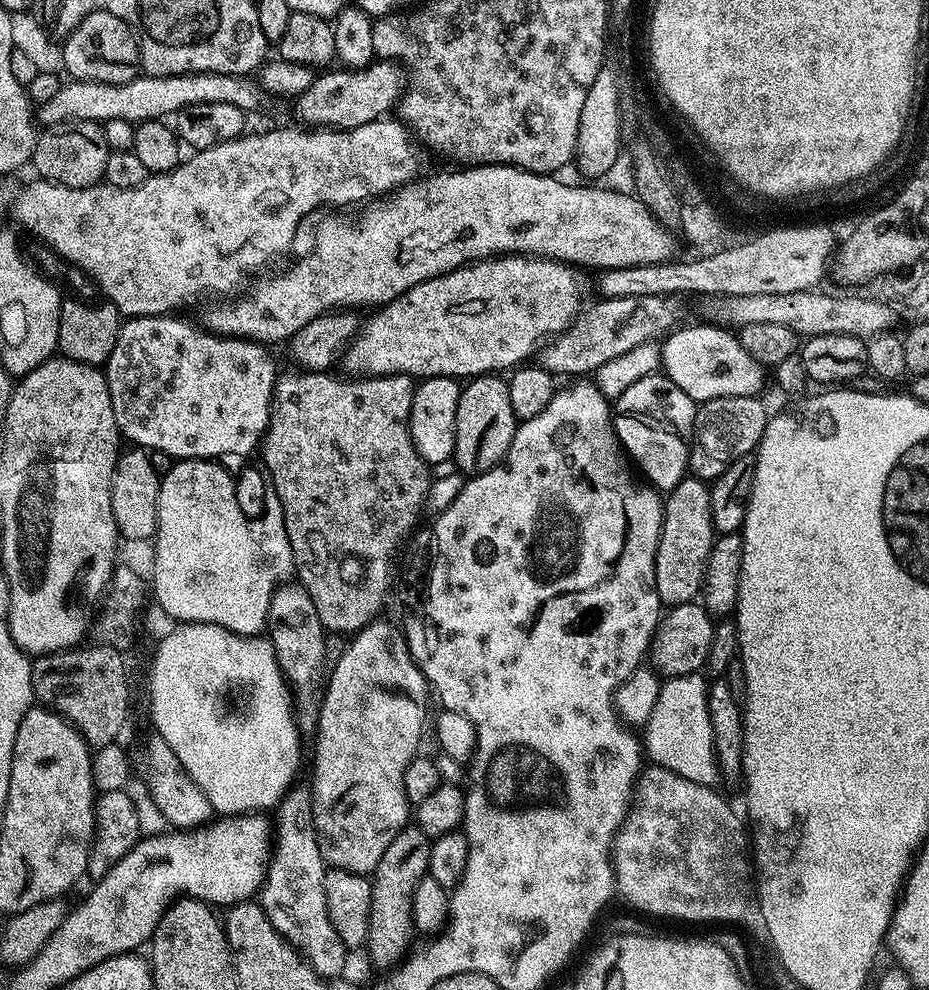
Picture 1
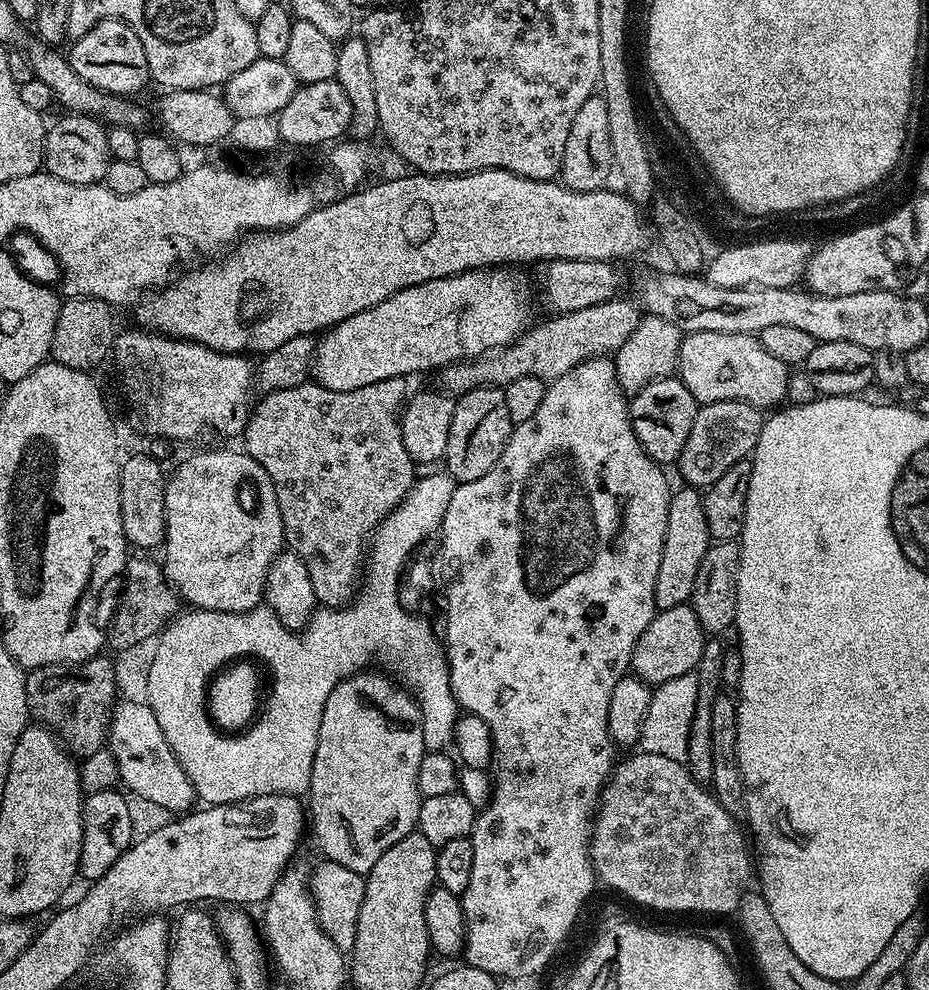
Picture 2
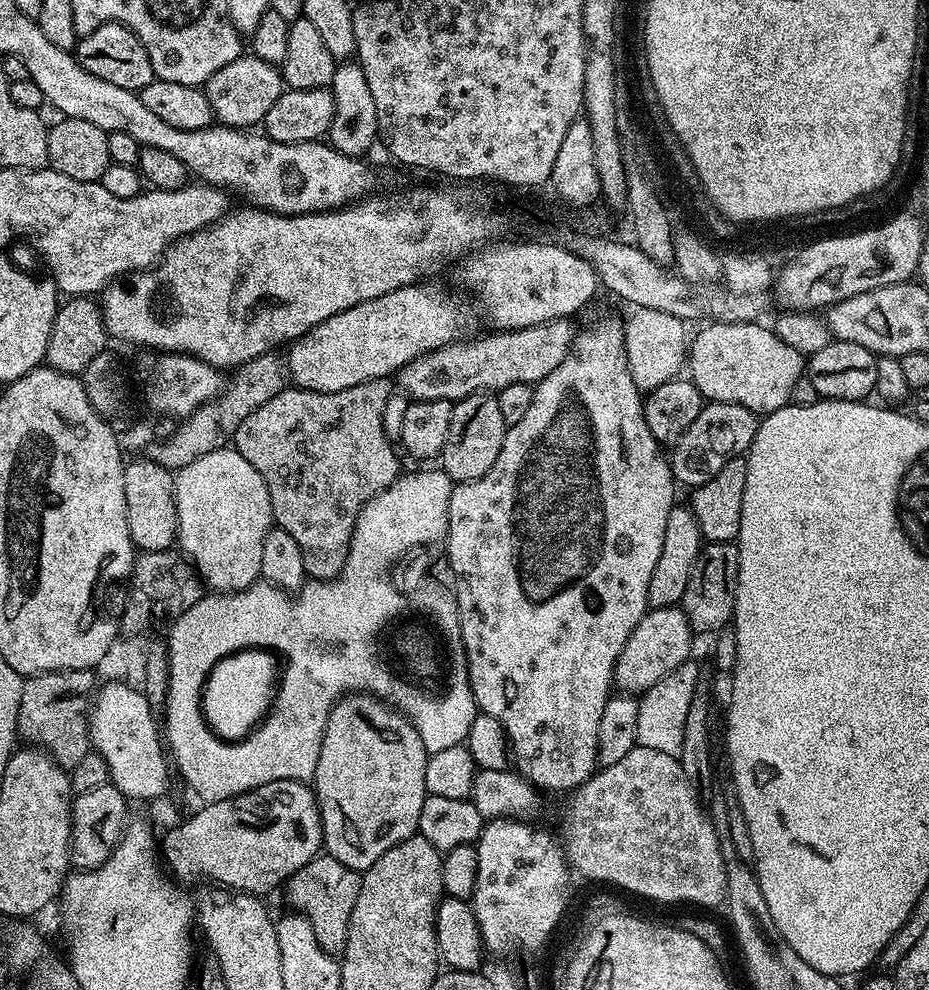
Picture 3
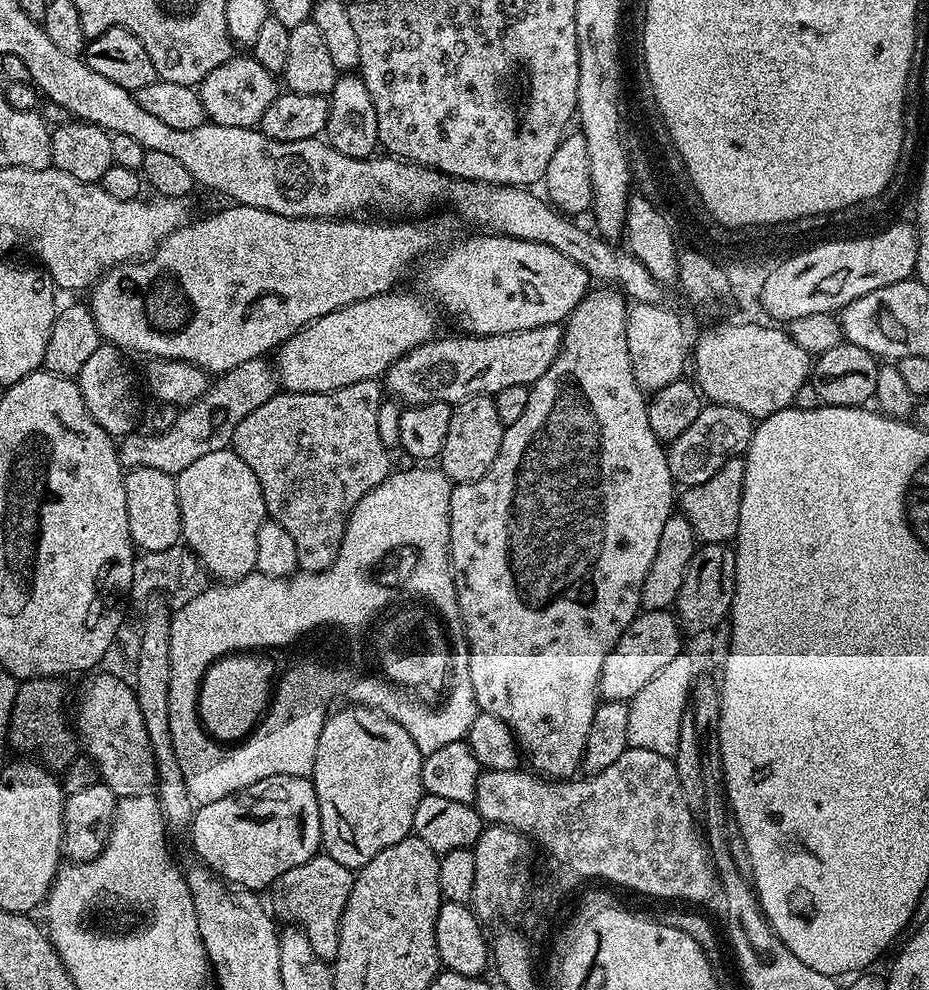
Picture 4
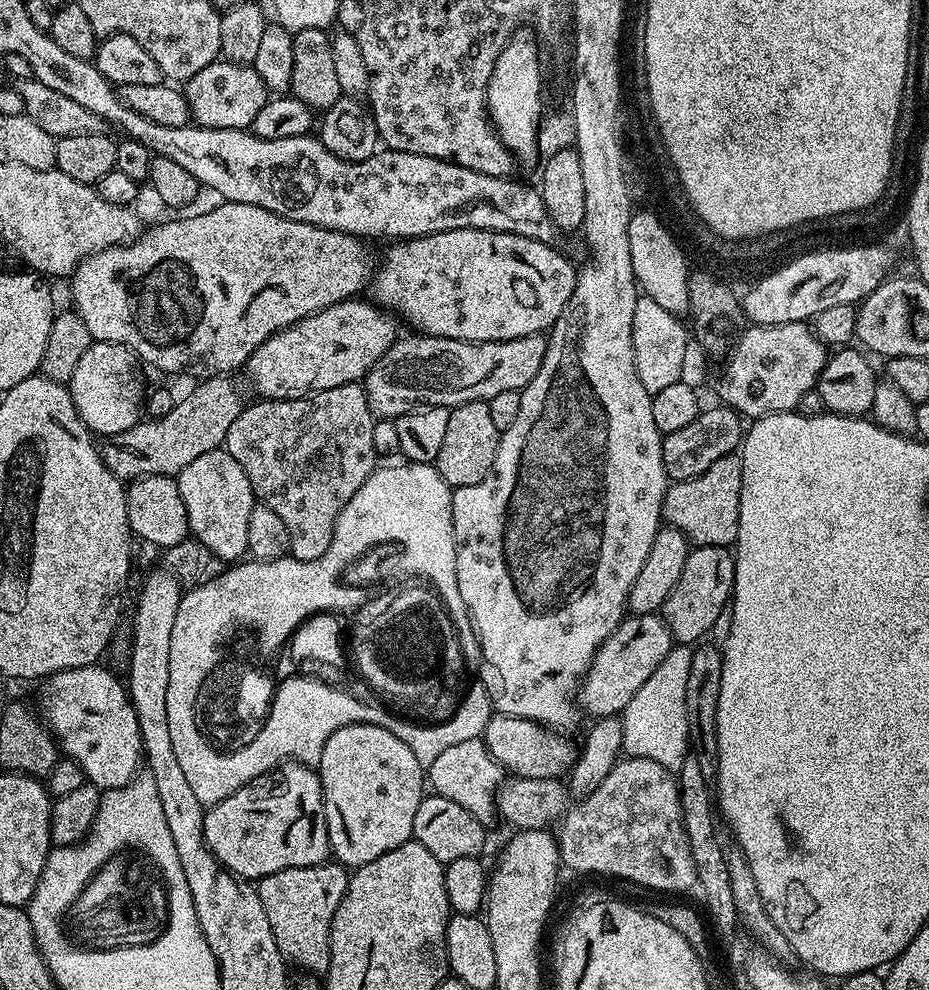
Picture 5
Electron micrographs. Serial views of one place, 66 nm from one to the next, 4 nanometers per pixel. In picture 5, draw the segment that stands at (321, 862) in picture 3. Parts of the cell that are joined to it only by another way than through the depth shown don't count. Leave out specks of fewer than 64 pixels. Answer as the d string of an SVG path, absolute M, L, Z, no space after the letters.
M339 862L315 864L309 868L287 868L278 874L264 876L258 881L262 898L262 910L270 918L270 930L274 930L274 942L289 965L297 964L308 974L327 973L330 962L330 926L338 902L346 894L349 869Z

